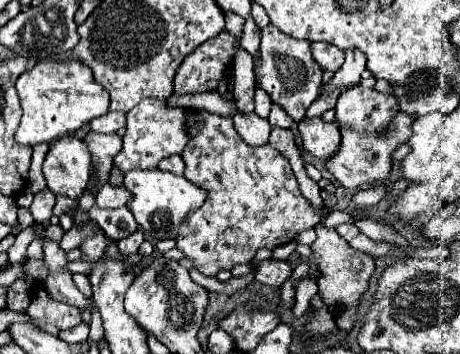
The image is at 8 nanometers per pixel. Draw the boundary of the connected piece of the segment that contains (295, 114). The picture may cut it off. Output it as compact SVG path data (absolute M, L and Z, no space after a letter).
M273 25L261 29L261 47L259 59L253 65L255 85L263 89L275 105L279 105L293 121L301 121L309 105L321 93L321 75L323 69L313 61L309 41L299 41L277 31Z

